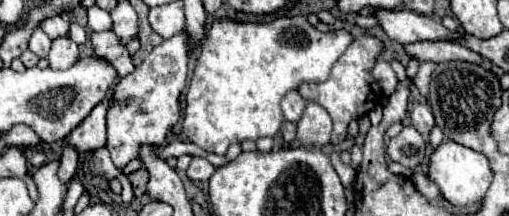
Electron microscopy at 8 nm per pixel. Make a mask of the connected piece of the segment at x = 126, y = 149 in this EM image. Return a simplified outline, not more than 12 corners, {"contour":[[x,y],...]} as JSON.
{"contour":[[189,34],[119,80],[107,114],[117,168],[161,146],[179,120]]}

